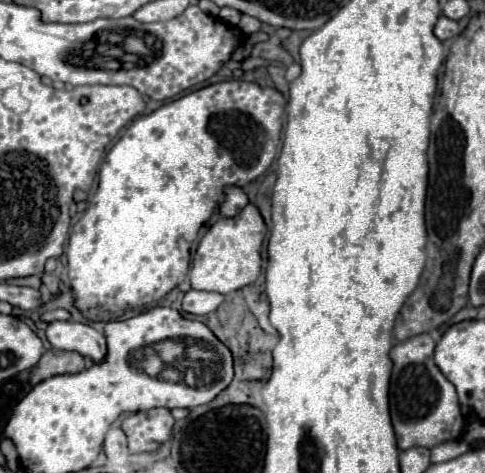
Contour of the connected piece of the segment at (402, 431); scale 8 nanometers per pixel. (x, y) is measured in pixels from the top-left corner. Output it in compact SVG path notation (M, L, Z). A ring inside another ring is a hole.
M419 334L395 344L389 352L389 358L393 362L389 404L399 450L407 450L413 446L433 448L441 442L459 440L463 436L465 426L455 386L435 366L433 350L435 340L429 334Z

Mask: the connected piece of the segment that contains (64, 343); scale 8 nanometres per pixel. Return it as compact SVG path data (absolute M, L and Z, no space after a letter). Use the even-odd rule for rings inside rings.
M53 322L45 330L47 340L57 350L79 352L83 358L91 358L95 364L103 362L107 356L107 340L101 332L89 324L77 322Z

